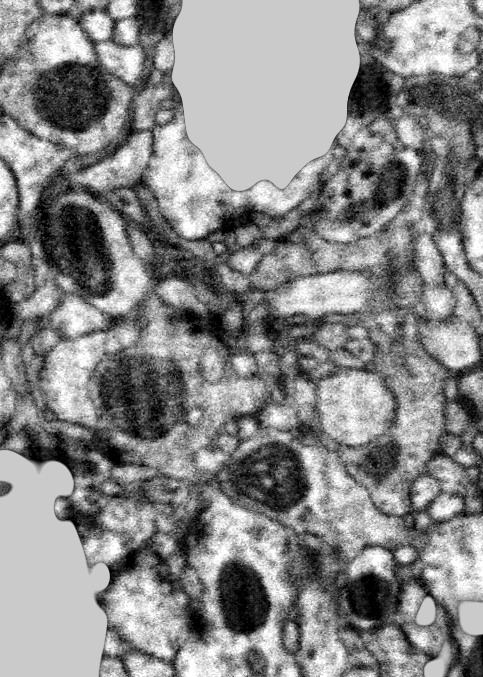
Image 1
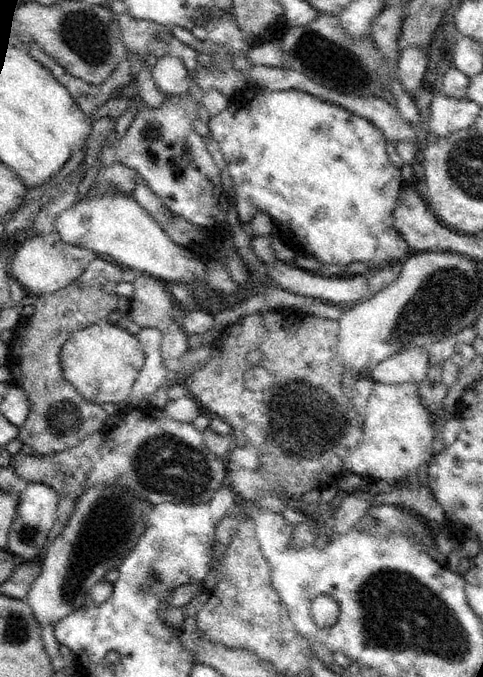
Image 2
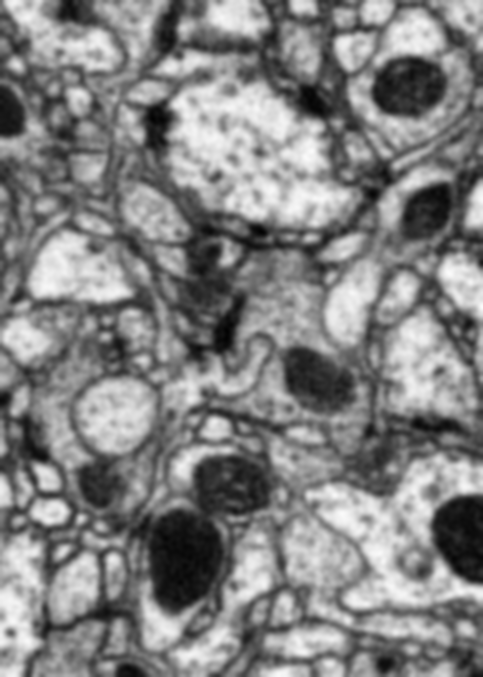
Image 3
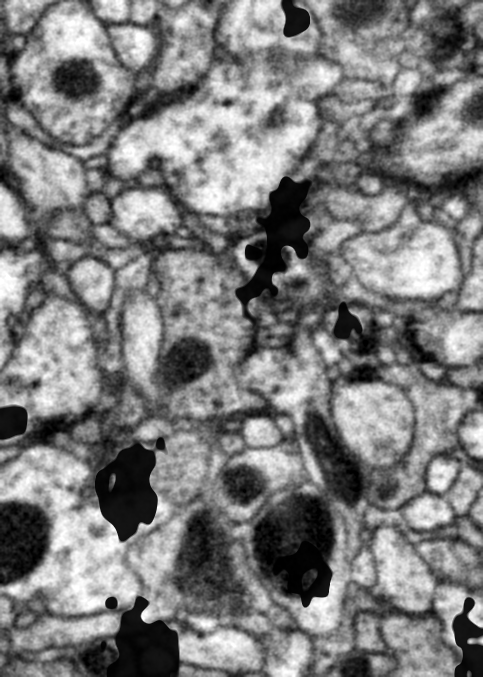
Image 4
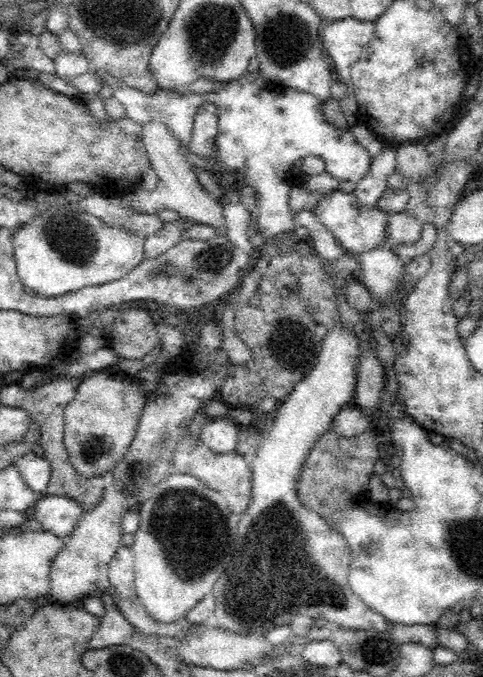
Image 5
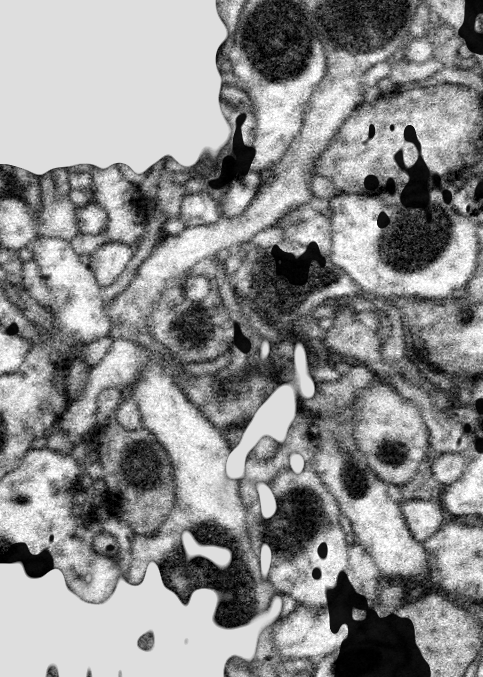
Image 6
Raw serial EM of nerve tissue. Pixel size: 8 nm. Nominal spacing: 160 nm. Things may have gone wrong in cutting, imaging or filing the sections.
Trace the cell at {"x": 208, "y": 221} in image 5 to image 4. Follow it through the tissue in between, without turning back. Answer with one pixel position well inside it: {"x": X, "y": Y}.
{"x": 377, "y": 213}

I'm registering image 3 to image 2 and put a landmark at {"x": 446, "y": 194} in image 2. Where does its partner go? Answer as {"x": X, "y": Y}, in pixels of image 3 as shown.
{"x": 381, "y": 130}

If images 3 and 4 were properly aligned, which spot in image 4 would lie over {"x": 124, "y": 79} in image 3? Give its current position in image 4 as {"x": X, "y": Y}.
{"x": 358, "y": 79}

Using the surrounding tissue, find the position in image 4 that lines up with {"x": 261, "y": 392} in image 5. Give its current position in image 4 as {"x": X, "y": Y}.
{"x": 221, "y": 392}

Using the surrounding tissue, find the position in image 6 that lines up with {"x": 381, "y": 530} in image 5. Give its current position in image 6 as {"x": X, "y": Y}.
{"x": 101, "y": 530}

